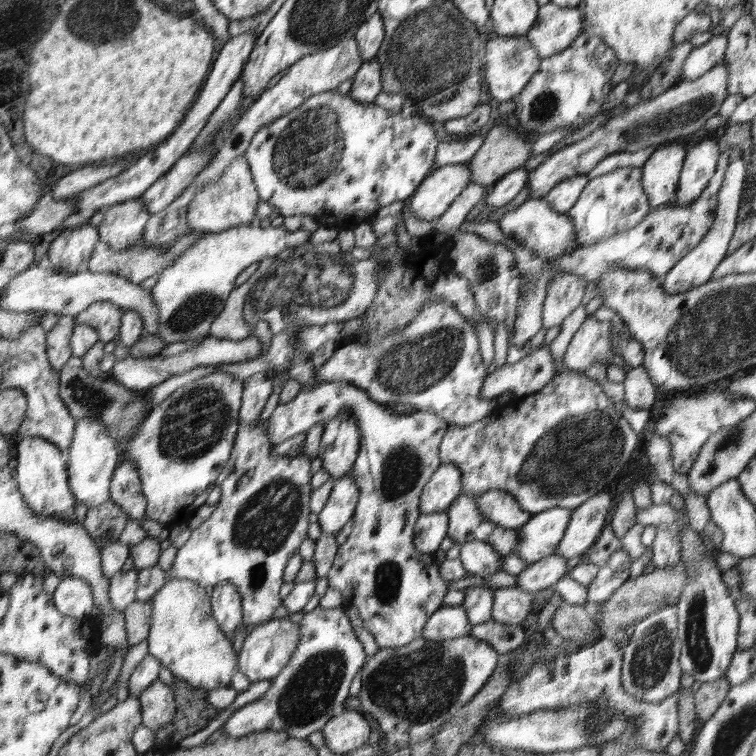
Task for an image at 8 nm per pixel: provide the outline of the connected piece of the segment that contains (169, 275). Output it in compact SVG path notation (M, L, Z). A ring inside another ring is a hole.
M258 224L238 226L238 228L232 228L222 233L203 234L193 246L185 250L174 261L172 266L163 270L151 282L153 301L157 304L159 310L156 336L163 338L168 346L174 344L174 342L188 342L188 340L208 335L210 325L214 322L216 316L222 312L228 294L234 290L234 278L254 262L260 262L268 257L275 257L286 248L298 248L298 246L306 244L309 234L309 232L302 229L288 231L283 225L278 228L274 228L274 226L261 228Z

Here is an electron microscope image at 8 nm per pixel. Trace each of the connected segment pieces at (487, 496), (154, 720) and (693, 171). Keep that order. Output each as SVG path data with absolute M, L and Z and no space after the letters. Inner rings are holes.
M488 490L477 499L483 517L500 528L518 530L531 520L530 513L519 505L515 496L504 490Z
M159 679L152 682L137 699L141 704L142 724L152 730L162 728L175 717L178 708L175 694L167 683Z
M716 136L702 139L688 151L683 177L680 178L678 192L671 204L687 205L702 194L715 173L720 153Z

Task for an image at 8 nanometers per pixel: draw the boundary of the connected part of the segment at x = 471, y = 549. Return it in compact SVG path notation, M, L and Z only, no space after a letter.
M473 540L461 546L459 560L469 574L486 576L501 570L502 555L490 543Z

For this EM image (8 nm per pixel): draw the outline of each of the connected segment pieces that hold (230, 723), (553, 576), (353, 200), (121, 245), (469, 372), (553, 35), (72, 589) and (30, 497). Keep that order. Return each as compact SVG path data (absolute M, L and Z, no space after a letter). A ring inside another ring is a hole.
M320 605L304 614L300 621L300 638L288 664L272 679L268 693L232 713L221 726L222 736L240 738L250 733L276 731L306 739L323 728L332 717L348 711L350 686L367 660L363 642L356 636L354 625L344 605L325 609Z
M555 554L543 561L529 564L517 575L517 586L534 594L548 591L553 584L568 574L566 563L566 559Z
M334 90L308 98L297 110L291 111L278 120L272 121L271 124L263 126L252 138L251 144L244 156L249 162L251 174L253 175L254 183L259 191L259 197L262 202L267 202L273 207L278 208L282 217L285 218L294 215L310 216L322 227L336 226L340 229L347 228L353 231L359 224L374 221L380 208L384 208L384 206L388 206L392 202L398 202L398 200L408 201L408 196L412 196L416 192L416 188L422 184L424 178L430 174L430 162L434 164L434 156L436 156L437 151L436 142L438 142L438 138L434 136L432 126L428 122L424 122L424 118L412 116L398 122L396 112L388 111L383 106L374 104L374 102L358 102L350 98L349 95L340 94Z
M140 198L111 205L104 213L99 226L100 238L102 242L108 242L112 250L124 250L140 240L146 232L147 222L150 220L151 215L151 211L147 209L146 204Z
M448 301L439 303L424 302L422 312L399 333L384 337L378 345L368 343L352 343L335 350L326 362L315 365L314 370L320 381L354 383L362 387L378 403L399 400L410 403L414 410L428 411L448 422L450 426L470 426L482 421L488 412L498 406L499 398L481 398L483 382L486 378L486 366L480 360L478 338L472 330L472 325L464 320L464 315Z
M550 2L540 8L539 17L525 37L543 60L574 44L580 32L582 14L577 8L563 8Z
M79 576L64 578L54 595L59 609L70 617L90 619L90 612L96 606L92 585L85 578L80 578Z
M43 437L24 438L18 443L15 456L18 460L16 478L26 502L33 510L39 515L52 515L57 519L68 519L78 523L74 514L77 496L71 486L69 456L63 448Z

